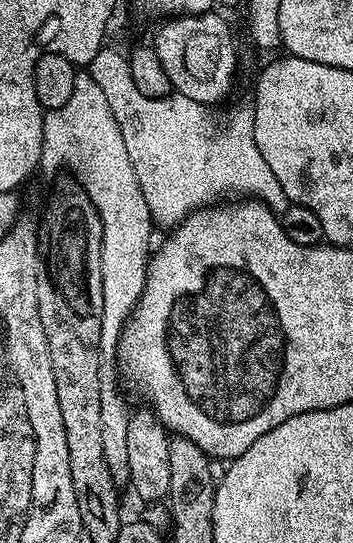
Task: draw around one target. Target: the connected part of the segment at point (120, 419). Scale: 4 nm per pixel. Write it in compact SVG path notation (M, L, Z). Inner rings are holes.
M78 72L75 79L75 88L71 90L71 99L67 99L67 103L63 103L63 107L58 109L50 109L45 113L45 122L43 123L43 151L41 152L41 164L39 166L40 172L57 173L61 168L70 169L73 172L73 177L76 184L81 188L84 193L91 199L91 203L95 207L95 211L101 220L103 227L103 235L101 236L101 262L99 263L99 271L103 271L103 327L101 328L101 338L99 339L99 347L101 348L101 374L99 375L99 383L101 390L99 391L99 419L103 419L103 455L107 459L107 467L111 471L111 479L115 479L118 487L125 487L129 485L129 468L127 467L127 423L129 422L130 410L125 409L125 401L121 398L121 393L117 389L113 389L117 385L118 370L112 369L109 366L109 360L112 362L117 356L117 344L121 341L121 331L125 327L125 322L133 315L134 309L137 308L143 291L145 290L145 271L147 262L151 256L151 244L149 245L149 236L152 235L153 229L155 230L155 222L149 213L147 207L147 199L143 199L143 191L139 191L139 179L135 179L135 167L131 167L131 159L127 156L127 146L123 144L123 135L119 135L119 123L115 123L115 115L111 115L111 106L107 103L103 91L100 90L95 79L89 77L88 72Z

